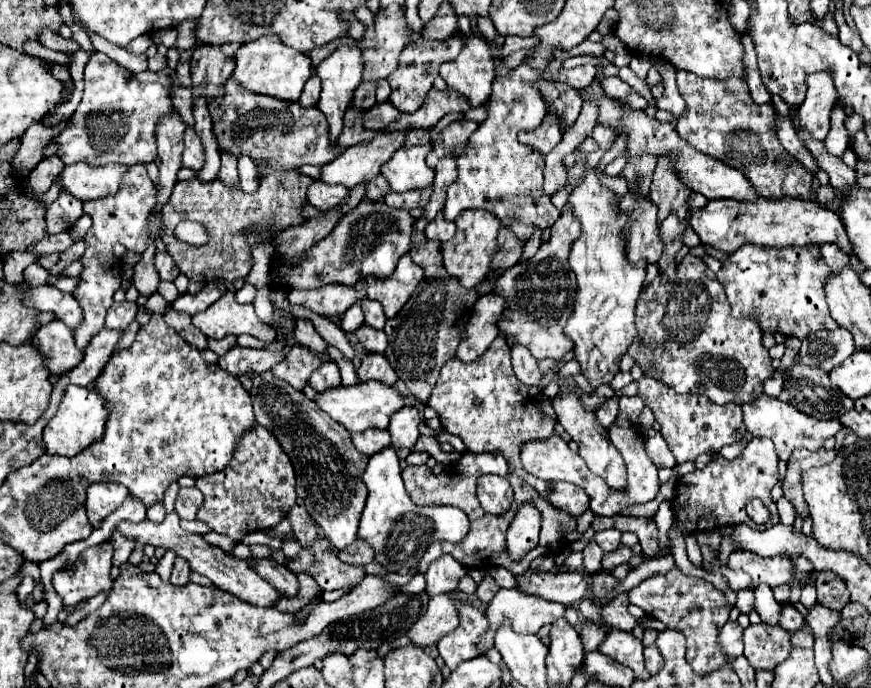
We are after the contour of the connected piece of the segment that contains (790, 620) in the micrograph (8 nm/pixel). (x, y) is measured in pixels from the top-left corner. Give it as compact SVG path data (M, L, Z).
M785 604L779 626L785 628L787 632L797 632L797 630L801 630L801 628L803 628L803 616L801 616L801 612L799 612L797 608Z

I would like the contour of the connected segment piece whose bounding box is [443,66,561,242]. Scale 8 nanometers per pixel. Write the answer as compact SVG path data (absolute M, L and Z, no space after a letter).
M519 66L519 68L511 70L505 78L495 78L491 102L487 106L489 116L487 116L487 120L483 124L479 124L477 132L471 134L471 150L467 150L467 154L461 154L457 158L459 178L449 186L447 202L445 202L445 208L443 208L443 214L445 214L447 220L455 220L457 214L463 212L463 210L483 208L483 210L495 214L499 218L501 226L513 230L513 234L519 240L527 242L533 236L533 230L551 228L555 224L555 220L559 218L561 210L557 210L553 206L551 198L543 192L543 166L545 166L543 156L533 146L523 146L517 140L517 134L521 130L537 128L543 122L543 116L547 114L543 96L533 86L533 82L537 82L537 80L541 80L539 70L535 70L531 66Z

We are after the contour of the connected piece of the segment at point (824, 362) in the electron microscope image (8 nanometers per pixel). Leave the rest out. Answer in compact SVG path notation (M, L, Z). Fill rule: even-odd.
M837 328L833 332L813 332L801 344L801 362L807 366L823 368L825 372L839 366L845 358L855 352L853 336L845 328Z

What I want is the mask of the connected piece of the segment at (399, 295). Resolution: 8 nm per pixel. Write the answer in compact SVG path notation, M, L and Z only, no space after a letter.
M405 254L403 258L399 258L391 278L363 278L359 286L365 288L367 298L383 304L383 312L387 318L393 318L411 298L421 280L423 268L413 264L411 256Z

